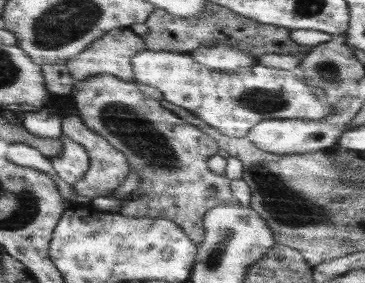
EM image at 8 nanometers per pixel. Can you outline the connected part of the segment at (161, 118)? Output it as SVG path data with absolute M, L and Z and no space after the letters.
M98 74L88 76L85 81L75 83L71 90L76 113L82 117L84 125L100 137L107 139L116 151L122 153L124 160L129 166L129 171L140 177L140 186L134 190L120 206L120 215L141 218L152 216L152 218L163 217L178 224L192 242L198 244L204 238L204 214L213 207L222 204L238 204L239 202L232 194L231 180L224 174L210 171L206 161L219 153L219 147L214 138L206 135L199 127L194 127L186 120L174 115L164 108L160 102L146 97L140 92L137 83L125 81L112 74Z

